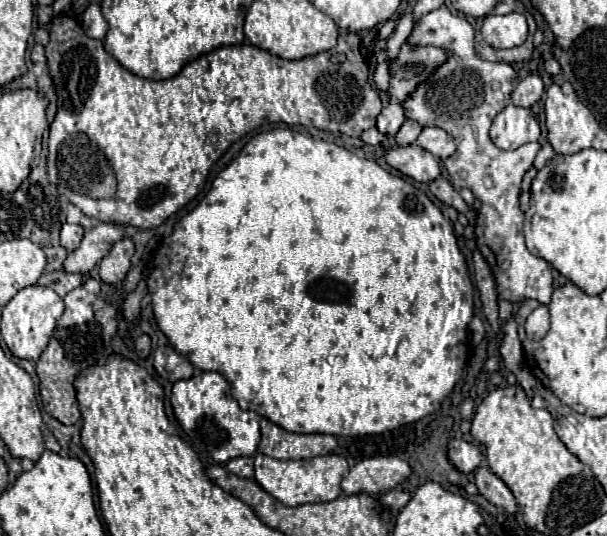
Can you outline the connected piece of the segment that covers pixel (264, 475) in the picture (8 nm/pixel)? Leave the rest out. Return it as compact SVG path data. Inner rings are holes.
M256 455L256 481L288 507L298 507L304 503L324 503L334 501L340 495L340 481L348 473L348 461L340 455L322 455L306 461L280 461L268 455Z

